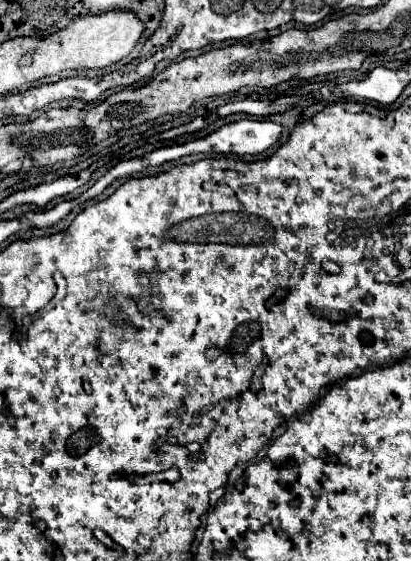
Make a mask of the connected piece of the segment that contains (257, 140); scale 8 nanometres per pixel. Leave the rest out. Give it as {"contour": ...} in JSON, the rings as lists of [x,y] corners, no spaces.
{"contour":[[[241,119],[241,121],[225,123],[223,127],[219,127],[217,131],[213,131],[213,133],[201,137],[201,139],[191,139],[191,141],[181,143],[181,145],[161,147],[161,149],[155,149],[155,151],[151,151],[151,153],[147,153],[147,155],[143,155],[143,157],[133,157],[133,159],[129,159],[129,161],[121,161],[121,163],[117,163],[115,167],[111,167],[93,187],[89,187],[89,189],[87,189],[83,195],[79,195],[77,199],[73,199],[73,201],[63,201],[63,203],[59,203],[59,205],[55,205],[53,209],[47,211],[37,211],[37,214],[39,214],[37,215],[37,221],[45,221],[42,222],[45,225],[44,227],[50,227],[53,223],[61,221],[63,217],[67,217],[75,205],[81,205],[81,203],[85,203],[85,201],[97,197],[97,195],[99,195],[107,185],[111,185],[115,179],[119,179],[119,177],[129,177],[129,175],[133,175],[133,173],[137,173],[137,171],[143,171],[143,169],[149,167],[149,165],[161,165],[161,163],[165,163],[165,161],[175,161],[175,159],[185,157],[185,155],[193,155],[193,153],[213,153],[213,151],[215,151],[215,153],[235,153],[235,155],[257,155],[257,153],[269,149],[273,143],[277,143],[281,131],[283,131],[281,125],[271,123],[271,121],[249,121],[249,119]]]}

